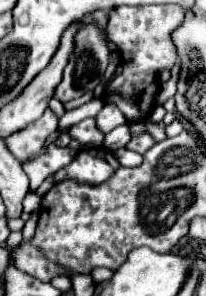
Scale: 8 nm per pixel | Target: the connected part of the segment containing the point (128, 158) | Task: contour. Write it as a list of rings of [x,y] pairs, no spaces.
[[[119,149],[119,151],[115,151],[115,157],[117,157],[117,161],[123,165],[123,167],[135,167],[135,165],[139,165],[141,161],[143,161],[143,155],[139,153],[135,153],[135,151],[129,151],[129,149]]]

